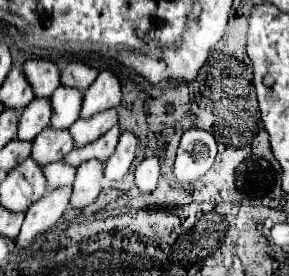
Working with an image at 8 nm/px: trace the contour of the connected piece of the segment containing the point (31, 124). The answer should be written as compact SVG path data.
M36 98L22 110L16 138L32 142L48 124L50 124L50 100Z

